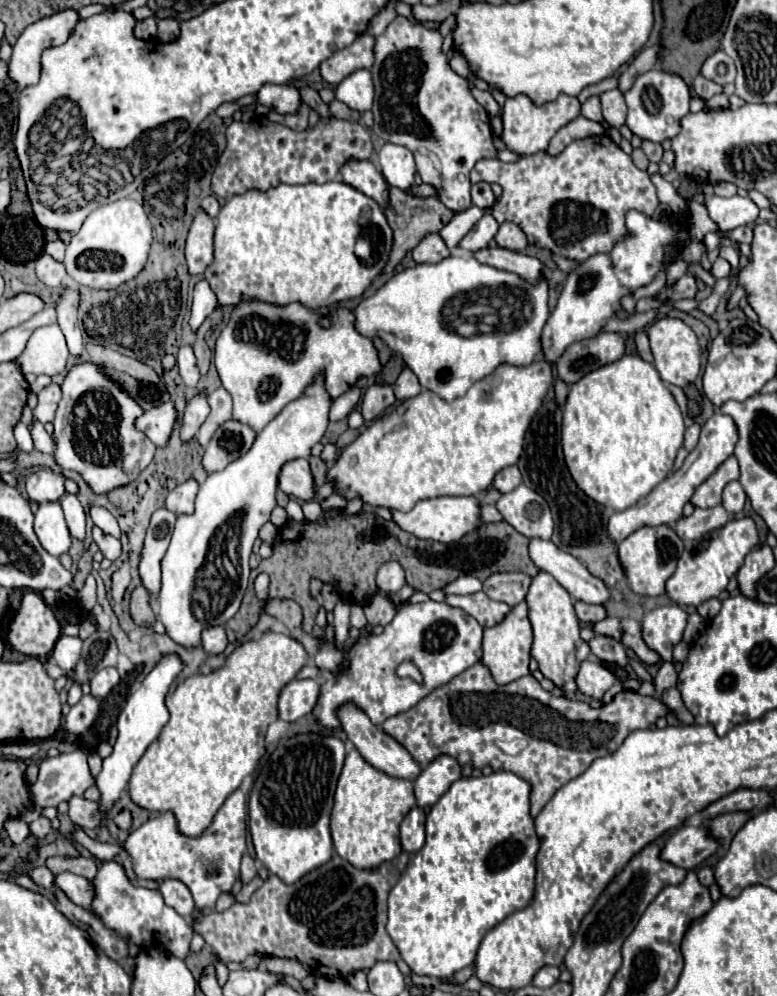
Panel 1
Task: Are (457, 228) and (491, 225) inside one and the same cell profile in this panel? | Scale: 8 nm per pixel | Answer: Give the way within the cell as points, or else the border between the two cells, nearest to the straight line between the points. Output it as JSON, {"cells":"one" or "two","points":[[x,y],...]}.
{"cells":"two","points":[[457,249],[458,243],[468,234],[468,231],[470,231],[470,229],[472,229],[472,227],[474,227],[474,225],[486,213],[492,213]]}

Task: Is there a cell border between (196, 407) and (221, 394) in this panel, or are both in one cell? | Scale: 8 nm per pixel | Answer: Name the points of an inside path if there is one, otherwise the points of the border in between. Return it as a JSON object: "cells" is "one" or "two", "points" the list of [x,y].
{"cells":"two","points":[[195,440],[196,435],[200,430],[200,427],[204,424],[204,421],[206,421],[208,415],[210,414],[210,406],[207,402],[207,396]]}

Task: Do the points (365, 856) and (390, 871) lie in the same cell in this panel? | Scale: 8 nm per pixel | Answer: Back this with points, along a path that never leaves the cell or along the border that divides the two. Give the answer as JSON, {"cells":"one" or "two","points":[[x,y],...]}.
{"cells":"two","points":[[334,851],[342,859],[355,865],[358,869],[372,870],[386,861],[391,861],[403,850]]}

